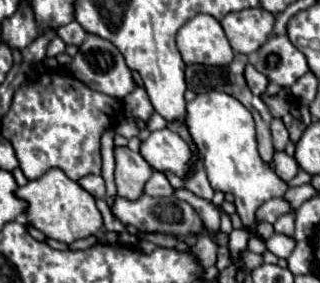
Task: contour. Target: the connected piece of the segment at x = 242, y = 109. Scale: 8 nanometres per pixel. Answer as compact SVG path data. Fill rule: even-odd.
M223 91L199 93L193 101L187 103L185 109L187 109L187 117L185 117L187 129L197 149L203 155L205 171L213 191L233 193L241 221L247 227L253 225L257 207L273 197L281 197L289 186L275 175L271 165L267 165L261 159L257 151L255 125L253 125L251 111L243 103L233 99L231 95L225 95Z

